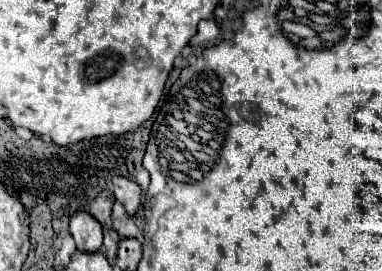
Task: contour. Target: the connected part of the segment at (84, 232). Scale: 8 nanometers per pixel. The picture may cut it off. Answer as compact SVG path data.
M77 212L69 222L71 236L75 238L79 252L95 254L103 246L103 230L97 220L87 212Z

